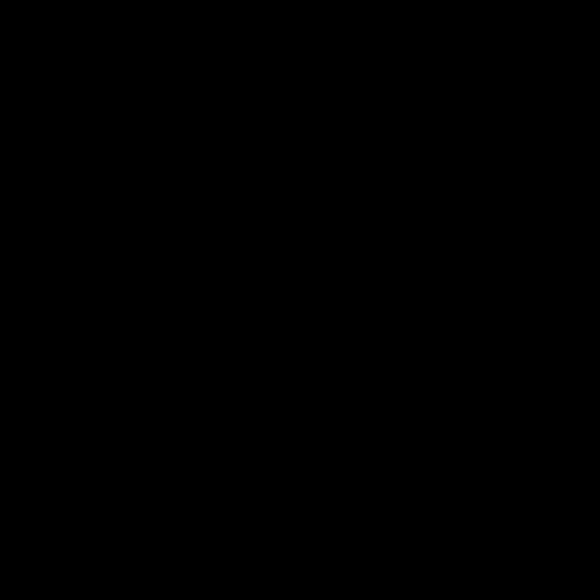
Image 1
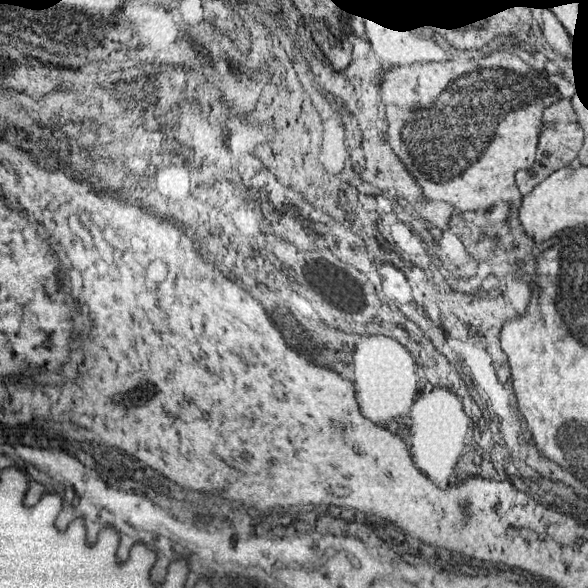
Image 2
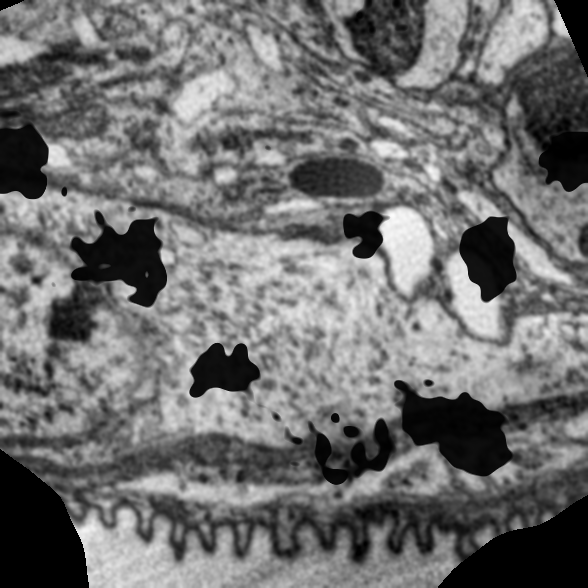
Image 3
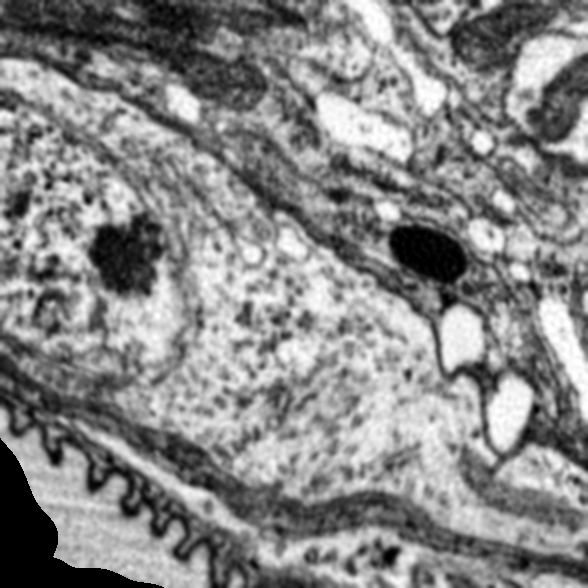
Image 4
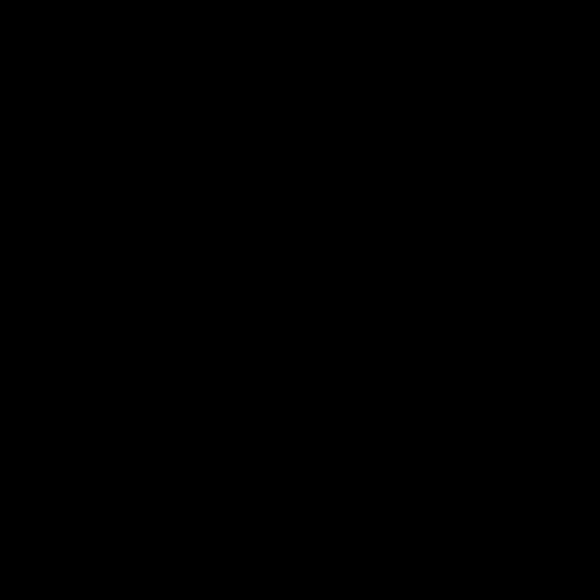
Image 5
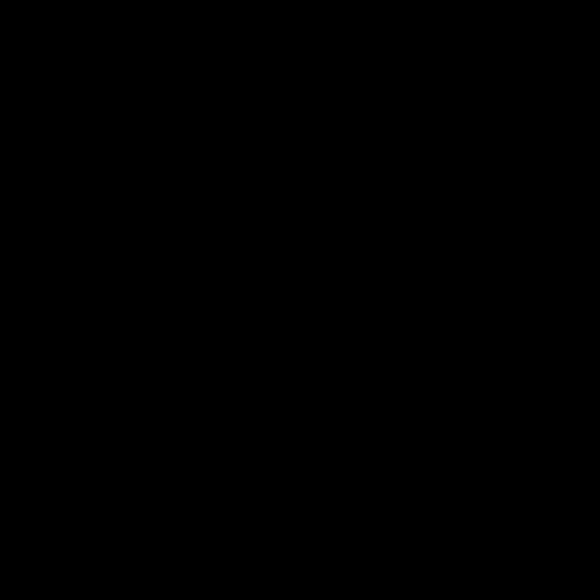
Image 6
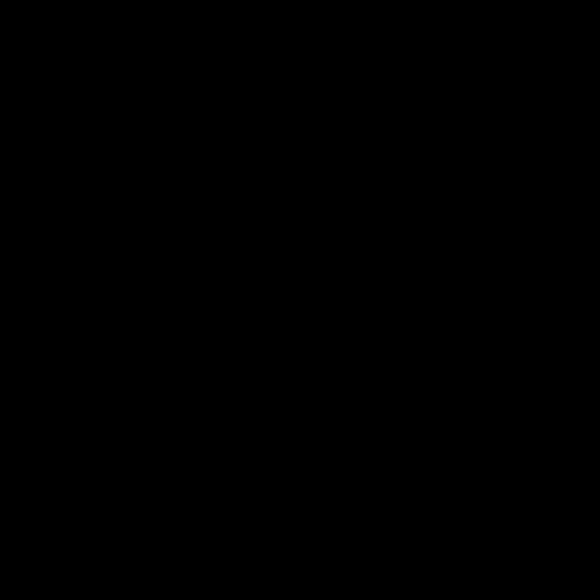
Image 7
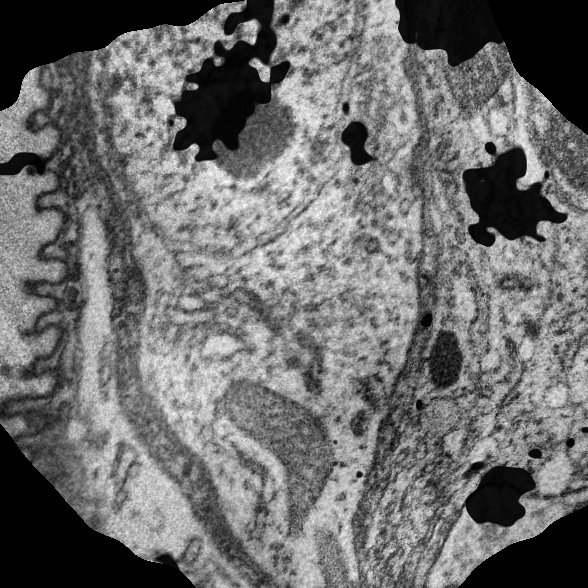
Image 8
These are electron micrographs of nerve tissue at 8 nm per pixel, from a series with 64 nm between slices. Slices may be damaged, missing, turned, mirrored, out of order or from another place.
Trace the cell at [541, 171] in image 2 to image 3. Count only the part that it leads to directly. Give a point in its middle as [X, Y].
[485, 5]

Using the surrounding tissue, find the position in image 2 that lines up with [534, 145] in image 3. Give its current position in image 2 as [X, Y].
[556, 306]

